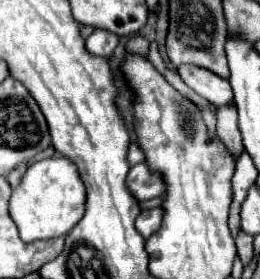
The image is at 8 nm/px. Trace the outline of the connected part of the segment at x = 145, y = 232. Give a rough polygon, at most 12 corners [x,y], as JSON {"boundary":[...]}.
{"boundary":[[160,208],[144,210],[136,230],[150,238],[160,228]]}

